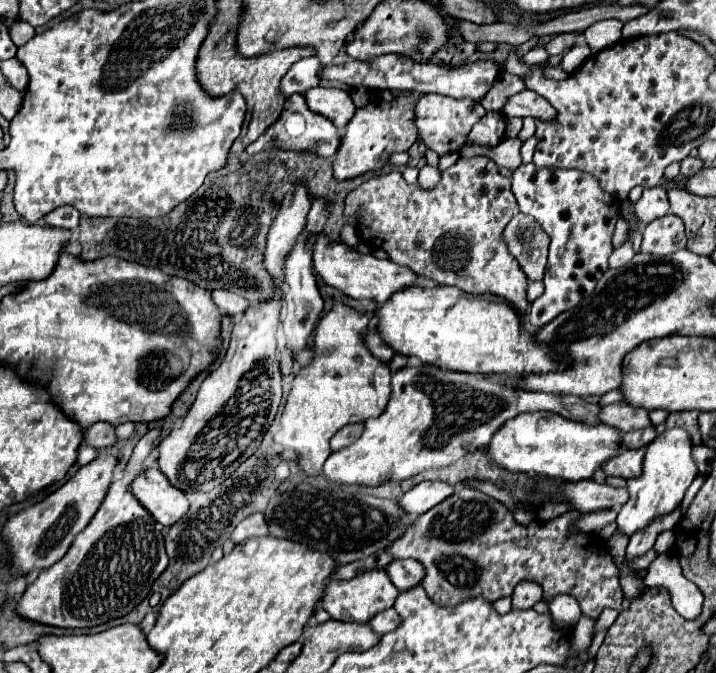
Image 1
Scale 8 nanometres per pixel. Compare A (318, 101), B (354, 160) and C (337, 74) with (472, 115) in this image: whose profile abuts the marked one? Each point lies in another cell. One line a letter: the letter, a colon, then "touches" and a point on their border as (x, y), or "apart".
A: apart
B: touches (413, 121)
C: touches (450, 96)

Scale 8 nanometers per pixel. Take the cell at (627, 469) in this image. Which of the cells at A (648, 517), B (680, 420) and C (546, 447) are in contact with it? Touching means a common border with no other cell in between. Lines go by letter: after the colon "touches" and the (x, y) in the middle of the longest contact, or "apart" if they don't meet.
A: touches (642, 466)
B: apart
C: touches (610, 458)

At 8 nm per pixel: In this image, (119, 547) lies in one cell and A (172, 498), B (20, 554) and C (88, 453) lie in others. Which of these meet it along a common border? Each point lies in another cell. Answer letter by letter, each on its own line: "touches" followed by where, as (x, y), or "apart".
A: touches (142, 503)
B: touches (80, 531)
C: apart

